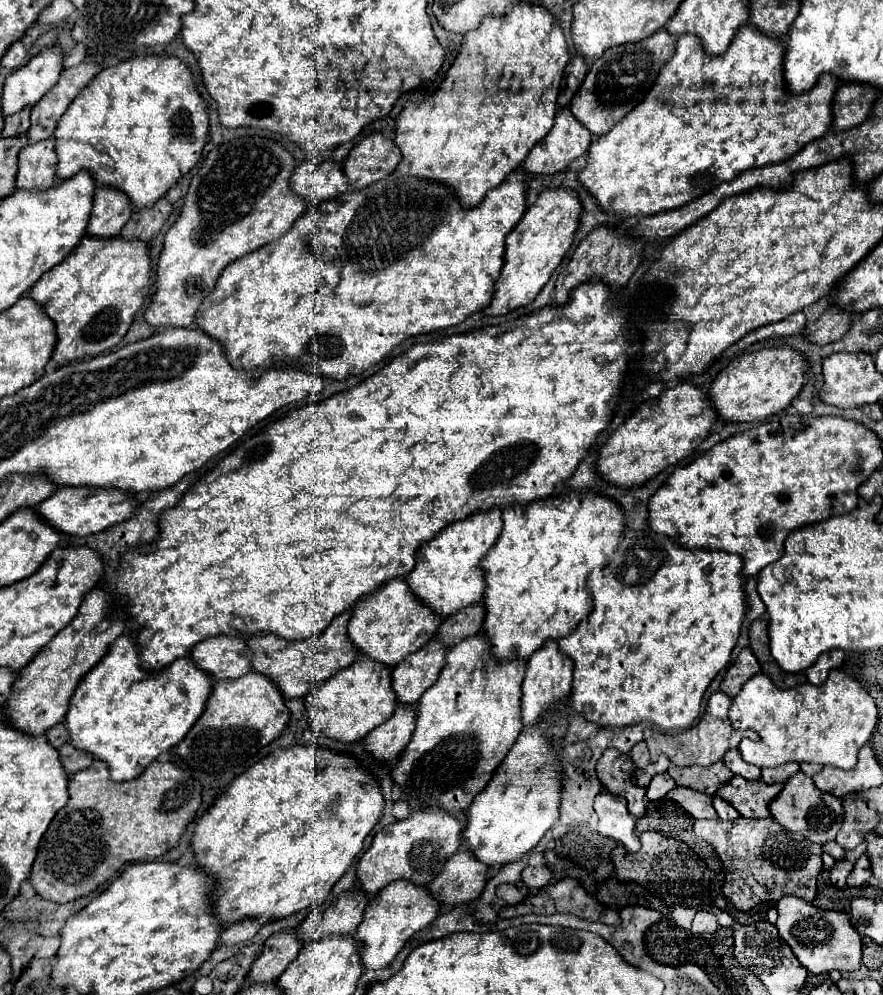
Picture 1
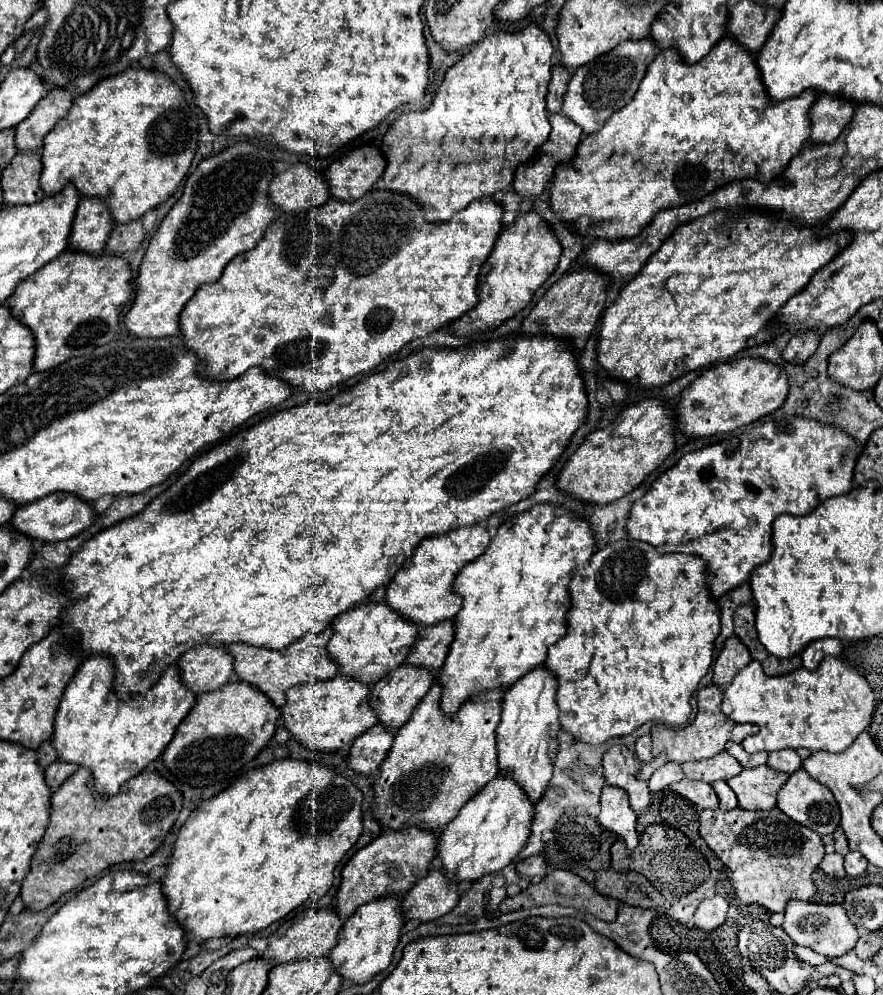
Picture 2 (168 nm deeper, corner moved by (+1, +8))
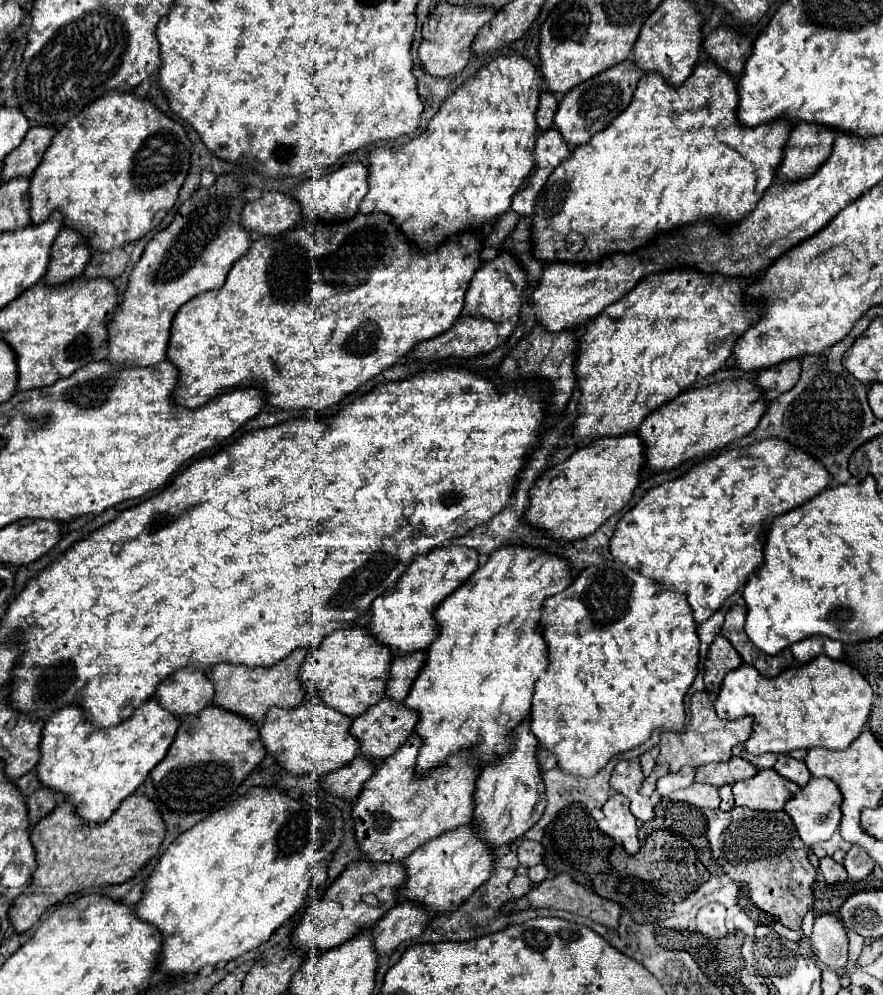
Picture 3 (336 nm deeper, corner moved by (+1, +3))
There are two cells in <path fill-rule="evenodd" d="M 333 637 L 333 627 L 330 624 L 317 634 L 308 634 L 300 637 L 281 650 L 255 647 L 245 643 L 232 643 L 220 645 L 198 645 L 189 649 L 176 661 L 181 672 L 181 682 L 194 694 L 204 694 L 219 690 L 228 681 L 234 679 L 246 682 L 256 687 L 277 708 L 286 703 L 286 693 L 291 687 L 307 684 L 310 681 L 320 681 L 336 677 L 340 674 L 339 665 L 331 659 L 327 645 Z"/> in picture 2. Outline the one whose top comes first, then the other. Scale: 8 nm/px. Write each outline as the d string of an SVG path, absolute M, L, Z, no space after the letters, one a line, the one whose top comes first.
M332 624L323 631L317 632L317 634L300 637L281 650L255 647L240 642L230 644L227 650L233 658L235 679L256 687L256 690L260 690L262 694L267 695L268 700L273 702L275 707L281 708L286 703L287 690L294 685L331 679L340 674L338 663L331 659L326 649L331 637L333 637Z
M227 644L198 645L183 653L176 664L184 686L194 694L204 694L234 680L233 658L227 647Z

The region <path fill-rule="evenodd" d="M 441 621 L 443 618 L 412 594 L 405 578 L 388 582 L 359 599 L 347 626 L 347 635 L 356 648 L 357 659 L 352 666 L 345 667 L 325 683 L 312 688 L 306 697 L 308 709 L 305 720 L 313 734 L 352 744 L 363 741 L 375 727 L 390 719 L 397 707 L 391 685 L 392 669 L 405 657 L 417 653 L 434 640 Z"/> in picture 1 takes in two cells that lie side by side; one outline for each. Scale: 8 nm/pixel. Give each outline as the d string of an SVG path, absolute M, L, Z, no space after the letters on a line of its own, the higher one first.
M401 578L386 583L356 602L348 620L347 635L356 648L358 657L368 656L369 659L394 668L405 657L417 653L430 640L434 640L441 621L443 618L416 598L405 578Z
M359 656L352 666L338 671L325 683L312 688L306 697L305 720L313 734L320 734L341 741L341 743L361 742L375 727L392 717L397 707L396 694L392 691L391 671L369 657Z

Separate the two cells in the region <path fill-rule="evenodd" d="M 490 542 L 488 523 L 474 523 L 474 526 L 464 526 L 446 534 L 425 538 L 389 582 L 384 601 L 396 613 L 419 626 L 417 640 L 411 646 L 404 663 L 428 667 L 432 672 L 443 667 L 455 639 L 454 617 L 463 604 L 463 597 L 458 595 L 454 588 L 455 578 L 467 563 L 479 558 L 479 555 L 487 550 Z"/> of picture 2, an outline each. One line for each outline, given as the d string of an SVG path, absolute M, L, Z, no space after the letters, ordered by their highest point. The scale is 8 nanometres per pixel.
M474 523L451 530L446 534L425 538L415 548L413 555L403 563L398 573L386 588L384 601L396 613L403 615L418 626L433 625L444 619L454 619L463 604L463 597L457 594L455 578L467 563L479 558L491 542L488 523Z
M444 619L433 625L419 626L417 640L404 663L439 671L455 639L454 625L454 619Z

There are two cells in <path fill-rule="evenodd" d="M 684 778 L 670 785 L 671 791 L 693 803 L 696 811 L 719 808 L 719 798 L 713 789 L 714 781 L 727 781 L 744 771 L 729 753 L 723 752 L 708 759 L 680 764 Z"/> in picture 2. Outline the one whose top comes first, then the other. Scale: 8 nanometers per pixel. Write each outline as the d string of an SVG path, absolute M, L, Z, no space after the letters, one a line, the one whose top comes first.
M723 752L708 759L680 764L684 778L713 784L714 781L727 781L744 771L729 753Z
M683 778L670 785L671 791L693 803L696 811L719 808L719 798L712 784Z

